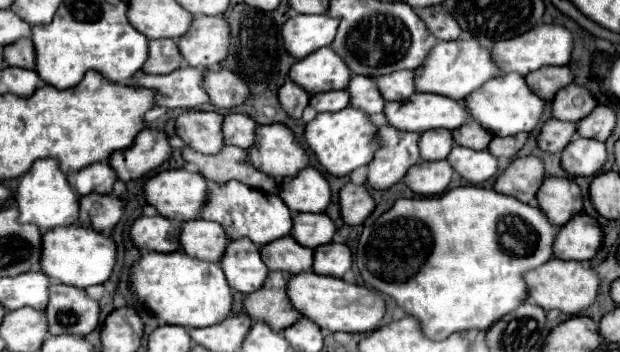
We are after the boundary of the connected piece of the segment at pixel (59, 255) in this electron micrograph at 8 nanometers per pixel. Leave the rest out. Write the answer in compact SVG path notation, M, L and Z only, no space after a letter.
M72 224L64 228L52 228L42 234L40 268L54 282L62 282L68 286L78 286L78 288L104 284L112 274L114 260L116 260L114 242L92 228Z

